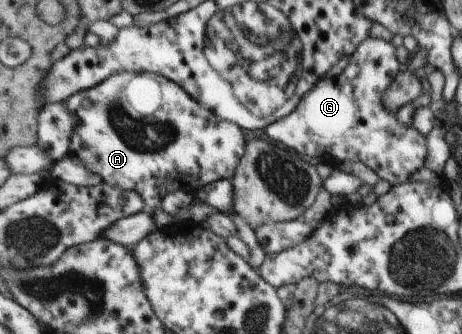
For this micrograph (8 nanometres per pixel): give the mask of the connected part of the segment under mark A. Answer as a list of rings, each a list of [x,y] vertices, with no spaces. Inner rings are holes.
[[[119,72],[95,87],[77,92],[65,101],[65,105],[76,117],[72,133],[75,156],[92,172],[98,173],[103,183],[141,194],[145,212],[152,213],[171,191],[194,195],[204,185],[233,179],[244,154],[246,141],[238,125],[217,119],[217,115],[197,105],[197,101],[193,101],[177,83],[151,72]]]

